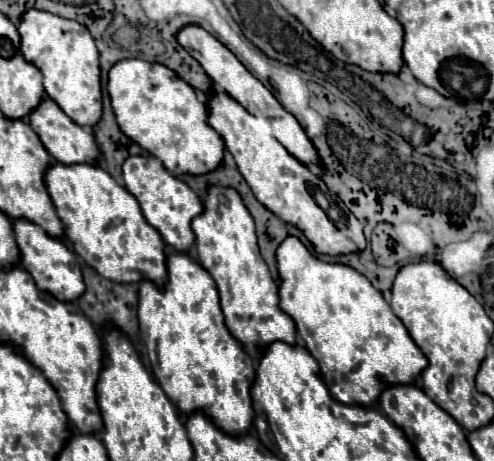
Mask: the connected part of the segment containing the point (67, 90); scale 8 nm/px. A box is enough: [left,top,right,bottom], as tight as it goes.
[17,9,101,127]

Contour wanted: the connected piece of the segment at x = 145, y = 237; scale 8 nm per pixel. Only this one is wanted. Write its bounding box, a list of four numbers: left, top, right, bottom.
[45,163,167,285]

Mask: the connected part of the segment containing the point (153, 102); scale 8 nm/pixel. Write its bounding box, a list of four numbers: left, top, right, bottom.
[107,59,223,175]

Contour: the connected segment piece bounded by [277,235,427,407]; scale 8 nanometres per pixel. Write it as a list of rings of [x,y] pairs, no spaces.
[[[289,235],[289,239],[277,247],[277,271],[281,279],[279,307],[295,321],[297,333],[321,367],[321,375],[329,387],[329,393],[339,403],[371,407],[377,403],[385,387],[415,383],[419,373],[427,367],[427,357],[415,345],[399,317],[391,311],[389,303],[371,285],[371,281],[353,267],[341,263],[325,263],[313,257],[299,237]]]

